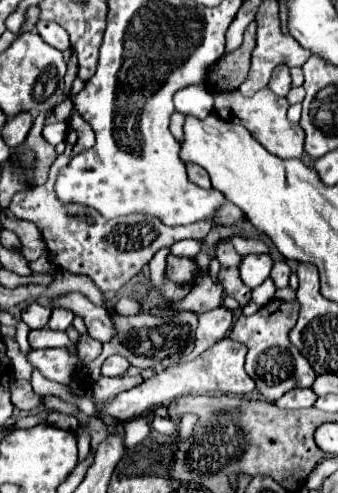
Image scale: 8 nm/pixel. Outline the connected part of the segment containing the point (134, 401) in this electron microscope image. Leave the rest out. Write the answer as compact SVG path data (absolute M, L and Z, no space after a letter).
M228 336L218 340L212 348L208 348L204 354L194 358L188 364L180 364L174 368L166 368L160 374L154 374L146 378L142 384L138 384L132 390L126 390L118 394L112 402L104 406L104 414L118 418L118 420L132 420L140 416L142 412L150 410L156 404L170 404L174 398L182 394L192 392L232 392L232 394L248 394L254 390L252 378L244 370L244 356L246 356L244 344L232 342Z

